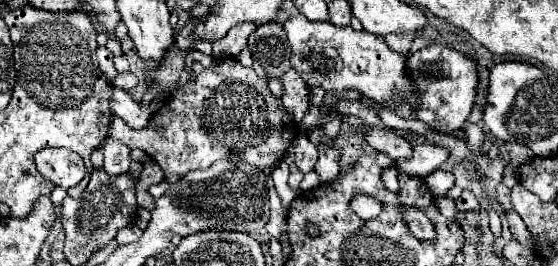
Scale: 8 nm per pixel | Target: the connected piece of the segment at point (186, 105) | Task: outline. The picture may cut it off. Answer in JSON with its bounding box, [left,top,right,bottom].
[109,57,295,176]

